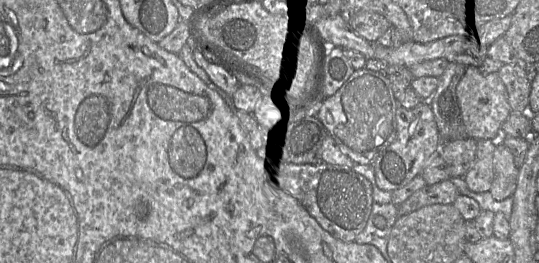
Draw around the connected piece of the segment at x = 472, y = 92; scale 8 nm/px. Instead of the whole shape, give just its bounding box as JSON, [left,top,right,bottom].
[456,66,512,141]

